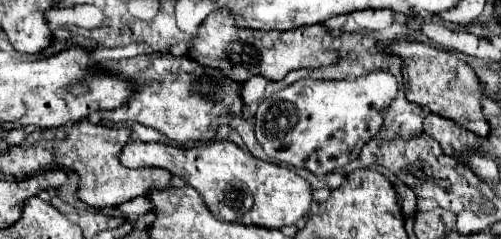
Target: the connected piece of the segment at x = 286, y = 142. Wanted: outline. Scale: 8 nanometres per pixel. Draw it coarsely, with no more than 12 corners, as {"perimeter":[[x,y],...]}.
{"perimeter":[[397,78],[299,80],[259,104],[269,158],[323,176],[383,124]]}

